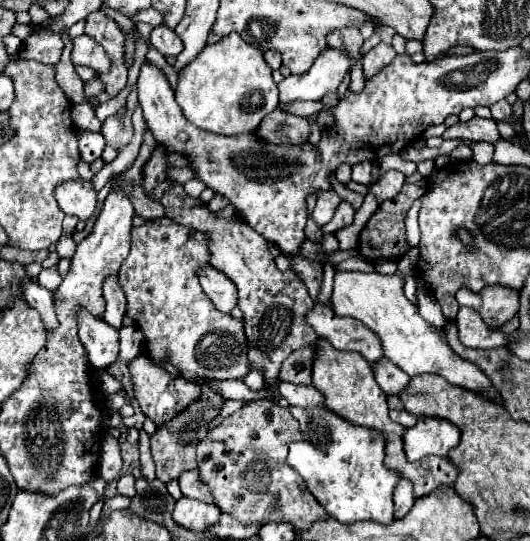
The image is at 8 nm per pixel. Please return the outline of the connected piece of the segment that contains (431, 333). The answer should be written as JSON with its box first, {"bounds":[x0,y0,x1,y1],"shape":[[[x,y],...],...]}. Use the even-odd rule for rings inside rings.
{"bounds":[331,249,503,405],"shape":[[[409,249],[405,257],[399,261],[399,271],[395,275],[381,275],[377,271],[373,273],[335,273],[335,287],[331,297],[331,309],[341,317],[353,317],[359,323],[363,323],[367,329],[371,329],[381,345],[383,345],[383,357],[389,357],[399,369],[403,369],[409,377],[435,373],[447,379],[451,385],[469,389],[479,393],[481,397],[503,405],[501,393],[493,387],[489,377],[471,361],[461,359],[453,349],[449,347],[443,329],[435,329],[429,325],[417,311],[415,303],[411,303],[403,293],[403,277],[413,271],[415,263],[419,259],[419,251]]]}

